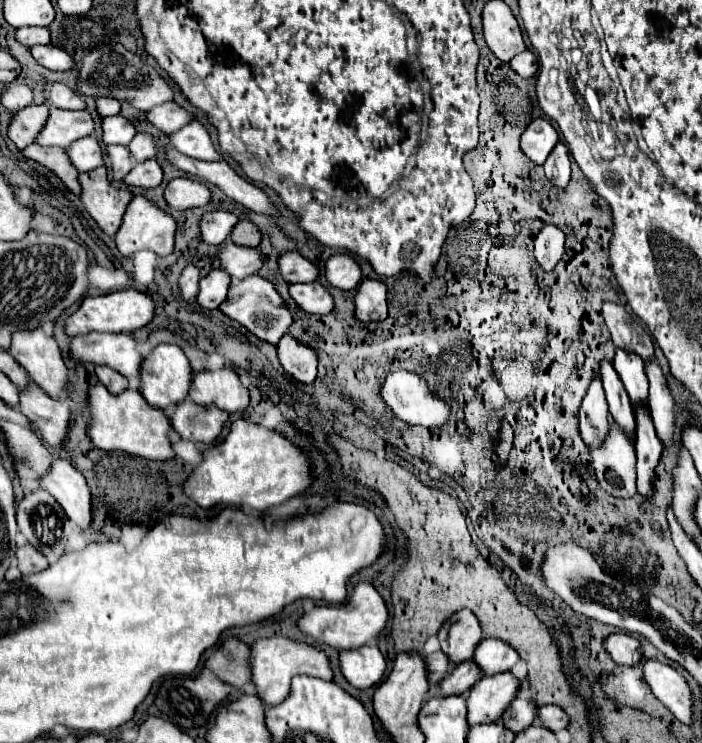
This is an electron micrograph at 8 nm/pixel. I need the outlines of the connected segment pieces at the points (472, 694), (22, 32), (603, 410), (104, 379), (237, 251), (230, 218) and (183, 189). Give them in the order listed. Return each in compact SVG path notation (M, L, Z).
M496 674L492 678L480 678L468 692L468 714L466 720L470 726L498 722L504 710L510 706L512 698L518 692L520 682L510 674Z
M24 26L16 30L16 40L28 48L36 44L50 44L50 30L40 26Z
M592 378L588 394L580 406L580 432L586 444L598 446L608 430L608 406L600 378Z
M98 366L96 368L96 376L108 388L110 394L120 394L120 392L124 392L128 388L128 380L124 376L120 376L118 372L114 372L112 368Z
M232 242L222 244L218 256L210 258L210 262L218 260L218 268L224 270L232 280L242 280L262 266L262 254L256 248L234 246Z
M206 212L200 220L200 240L212 246L220 246L232 232L234 224L238 222L238 218L230 212Z
M174 178L164 190L164 200L172 210L190 210L210 202L210 192L202 182L190 178Z

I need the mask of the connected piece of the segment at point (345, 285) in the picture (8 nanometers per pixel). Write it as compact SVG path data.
M336 254L324 264L324 278L328 286L338 290L354 290L360 284L360 266L350 254Z

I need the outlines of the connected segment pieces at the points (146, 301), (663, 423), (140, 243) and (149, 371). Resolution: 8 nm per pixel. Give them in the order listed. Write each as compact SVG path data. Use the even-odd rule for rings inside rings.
M120 290L120 292L112 292L106 296L96 296L96 298L84 298L80 308L70 314L64 322L64 332L66 336L80 336L80 334L88 334L88 332L112 332L112 334L120 334L120 332L134 332L142 326L146 326L150 320L154 318L154 302L148 294L142 294L138 290Z
M650 360L644 364L644 368L650 382L648 390L650 414L660 440L668 446L672 444L672 434L674 434L674 398L666 386L666 378L662 374L660 364L656 360Z
M134 196L132 202L126 208L124 220L120 230L116 232L116 248L124 258L130 258L138 250L152 250L156 256L168 256L174 250L174 232L176 232L176 222L172 216L164 214L160 208L156 208L150 200L142 196Z
M160 344L150 354L144 356L142 366L140 366L140 378L142 378L142 384L138 390L146 398L146 402L154 408L168 410L188 396L192 370L190 370L188 358L184 356L182 348L178 348L174 344Z

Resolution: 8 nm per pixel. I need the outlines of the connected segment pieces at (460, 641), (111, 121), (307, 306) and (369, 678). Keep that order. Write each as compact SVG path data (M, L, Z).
M458 610L442 624L438 640L450 662L462 664L470 660L478 642L482 640L482 628L470 610Z
M108 116L102 120L102 142L108 144L122 144L126 146L134 138L136 130L130 120L122 116Z
M320 282L310 284L290 284L288 292L298 308L310 314L328 314L334 308L332 296Z
M366 644L356 650L340 652L338 664L344 680L358 690L380 684L386 672L386 658L376 644Z

